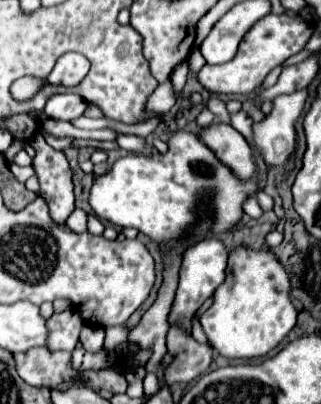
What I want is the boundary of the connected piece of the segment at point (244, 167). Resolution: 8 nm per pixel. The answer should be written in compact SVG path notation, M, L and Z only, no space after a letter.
M214 122L206 128L200 130L202 142L216 152L216 156L232 168L232 172L246 180L254 174L254 162L252 162L252 152L244 136L234 130L230 124L224 122Z

